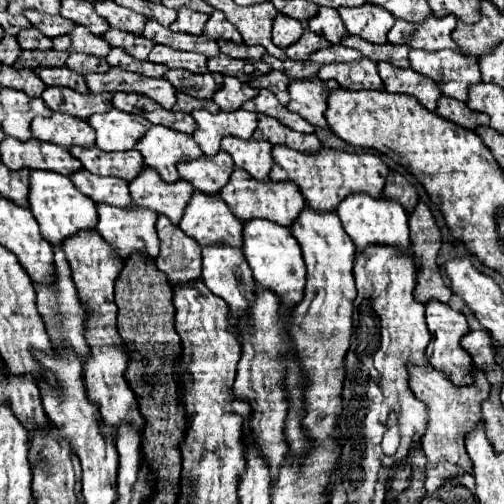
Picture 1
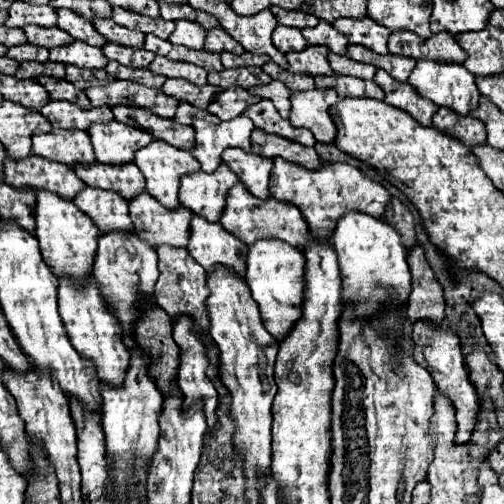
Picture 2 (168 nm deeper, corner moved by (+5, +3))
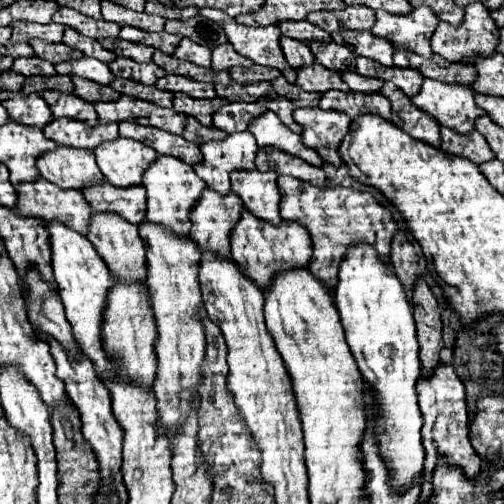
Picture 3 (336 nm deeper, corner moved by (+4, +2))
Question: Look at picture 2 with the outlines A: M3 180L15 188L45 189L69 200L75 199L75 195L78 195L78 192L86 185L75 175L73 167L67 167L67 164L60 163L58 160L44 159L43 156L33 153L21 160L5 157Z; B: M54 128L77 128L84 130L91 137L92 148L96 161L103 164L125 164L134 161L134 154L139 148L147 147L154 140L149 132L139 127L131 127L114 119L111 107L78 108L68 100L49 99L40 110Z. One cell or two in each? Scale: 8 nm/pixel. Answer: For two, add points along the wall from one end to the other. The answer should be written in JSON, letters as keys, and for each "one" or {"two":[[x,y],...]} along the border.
{"A":"one","B":{"two":[[113,119],[106,122],[93,122],[86,131]]}}

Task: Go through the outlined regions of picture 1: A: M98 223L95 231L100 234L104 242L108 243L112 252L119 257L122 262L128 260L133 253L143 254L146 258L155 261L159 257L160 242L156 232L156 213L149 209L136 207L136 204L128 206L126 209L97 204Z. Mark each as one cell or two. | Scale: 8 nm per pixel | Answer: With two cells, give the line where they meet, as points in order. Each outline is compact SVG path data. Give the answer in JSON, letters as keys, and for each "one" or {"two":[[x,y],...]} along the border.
{"A":"one"}

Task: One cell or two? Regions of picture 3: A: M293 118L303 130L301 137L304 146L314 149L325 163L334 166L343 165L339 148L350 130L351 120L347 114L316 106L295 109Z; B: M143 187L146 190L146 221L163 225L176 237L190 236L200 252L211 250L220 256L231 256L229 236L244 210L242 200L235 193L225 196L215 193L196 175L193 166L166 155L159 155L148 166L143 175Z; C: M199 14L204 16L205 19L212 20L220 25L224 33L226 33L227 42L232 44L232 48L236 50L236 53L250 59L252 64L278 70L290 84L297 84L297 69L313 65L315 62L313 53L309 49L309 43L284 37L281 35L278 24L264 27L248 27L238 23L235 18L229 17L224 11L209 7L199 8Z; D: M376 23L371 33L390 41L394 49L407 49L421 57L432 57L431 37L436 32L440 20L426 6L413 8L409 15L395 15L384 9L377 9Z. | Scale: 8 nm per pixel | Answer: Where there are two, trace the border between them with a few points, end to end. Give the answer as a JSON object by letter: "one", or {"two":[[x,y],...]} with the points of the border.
{"A":"one","B":{"two":[[207,188],[201,193],[189,213],[191,221],[189,235]]},"C":{"two":[[282,35],[279,38],[279,47],[284,55],[284,59],[296,70]]},"D":"one"}

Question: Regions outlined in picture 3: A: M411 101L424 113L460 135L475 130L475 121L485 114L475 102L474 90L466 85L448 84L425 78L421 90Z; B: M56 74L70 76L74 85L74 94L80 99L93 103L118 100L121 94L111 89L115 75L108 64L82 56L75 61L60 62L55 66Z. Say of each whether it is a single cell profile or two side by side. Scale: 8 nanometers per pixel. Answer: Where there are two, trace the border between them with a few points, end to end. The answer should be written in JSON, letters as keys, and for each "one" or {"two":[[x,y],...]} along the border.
{"A":"one","B":{"two":[[71,78],[75,75],[82,76],[99,84],[110,86]]}}

